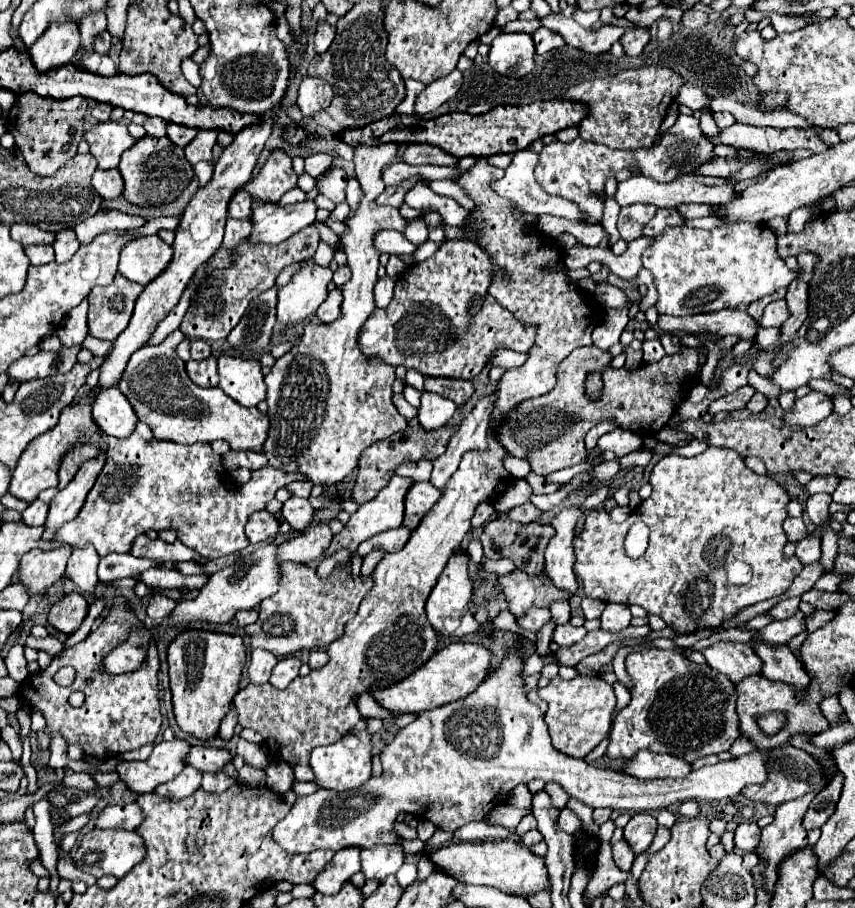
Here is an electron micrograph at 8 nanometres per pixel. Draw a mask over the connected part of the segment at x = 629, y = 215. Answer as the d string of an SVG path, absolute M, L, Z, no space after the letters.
M636 203L632 207L622 207L618 217L618 231L624 241L634 241L642 235L642 227L654 217L656 207Z

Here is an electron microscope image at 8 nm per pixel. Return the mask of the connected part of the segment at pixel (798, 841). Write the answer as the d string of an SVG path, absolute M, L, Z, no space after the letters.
M814 789L812 793L806 793L804 797L778 805L774 823L762 829L762 841L756 847L756 853L760 859L768 863L768 867L764 869L764 877L768 879L770 891L774 891L776 871L778 871L780 861L788 857L792 851L808 845L806 829L802 827L802 817L808 811L808 805L814 799L814 795L818 795L818 791L820 789Z

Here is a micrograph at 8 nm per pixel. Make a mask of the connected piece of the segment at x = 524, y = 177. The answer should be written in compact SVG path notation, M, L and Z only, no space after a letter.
M518 151L510 163L510 167L506 169L504 177L494 181L492 183L492 189L508 199L508 201L514 201L518 203L526 213L534 213L534 215L554 215L554 217L564 217L564 219L570 219L570 221L588 221L586 213L582 213L576 203L568 201L568 199L562 199L562 197L556 197L556 195L548 195L534 179L534 167L536 167L536 159L538 159L538 153L532 153L532 151Z

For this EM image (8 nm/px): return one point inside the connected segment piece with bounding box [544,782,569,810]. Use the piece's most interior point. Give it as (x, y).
(559, 797)

